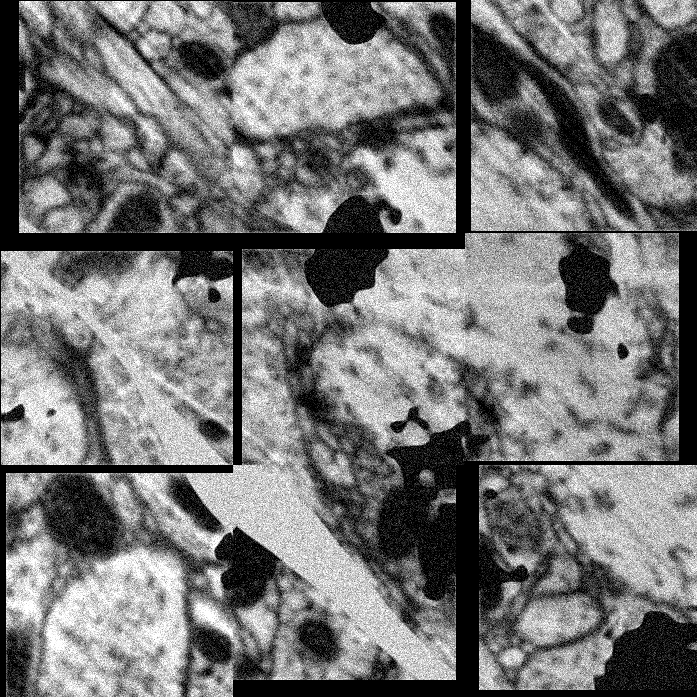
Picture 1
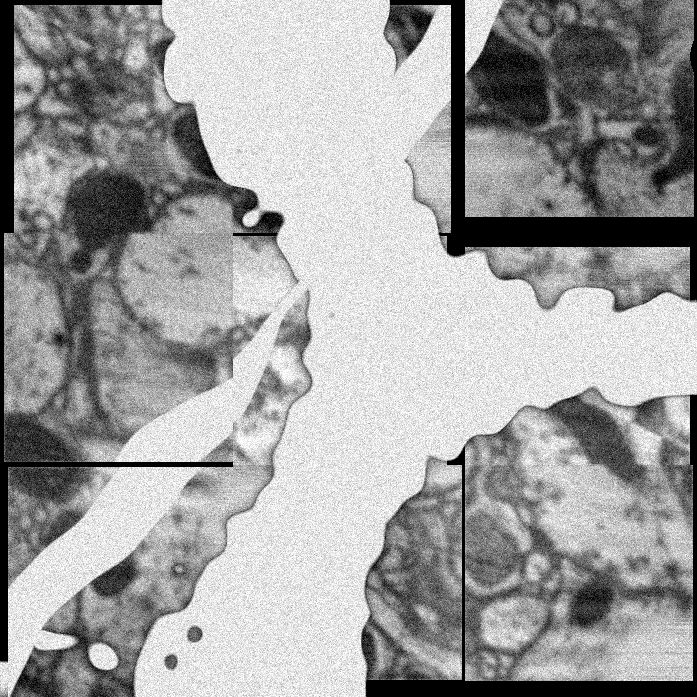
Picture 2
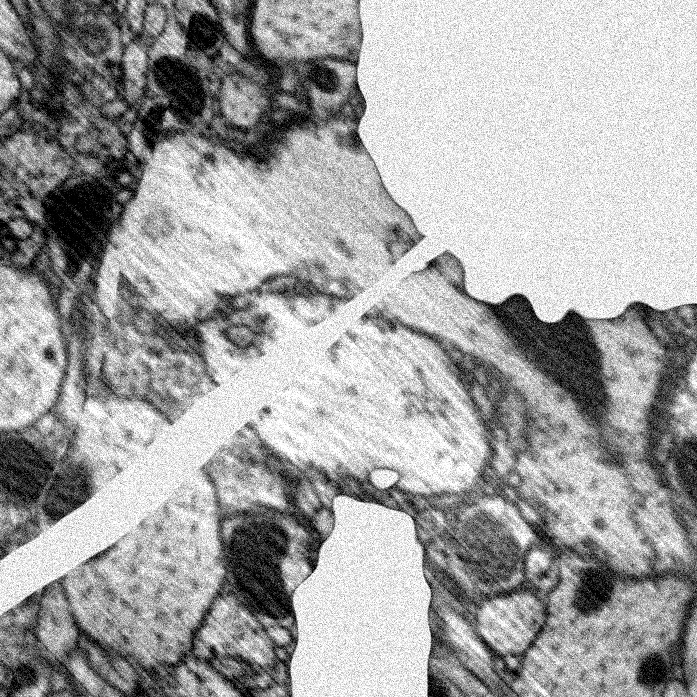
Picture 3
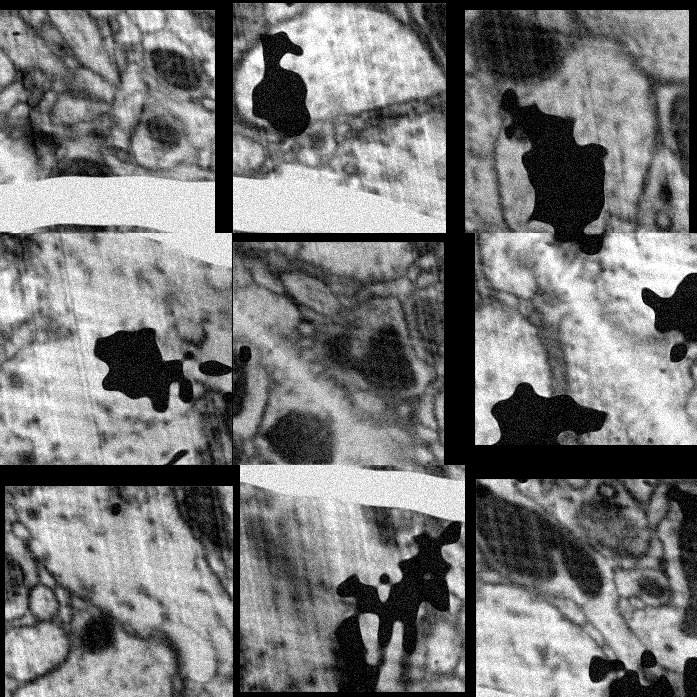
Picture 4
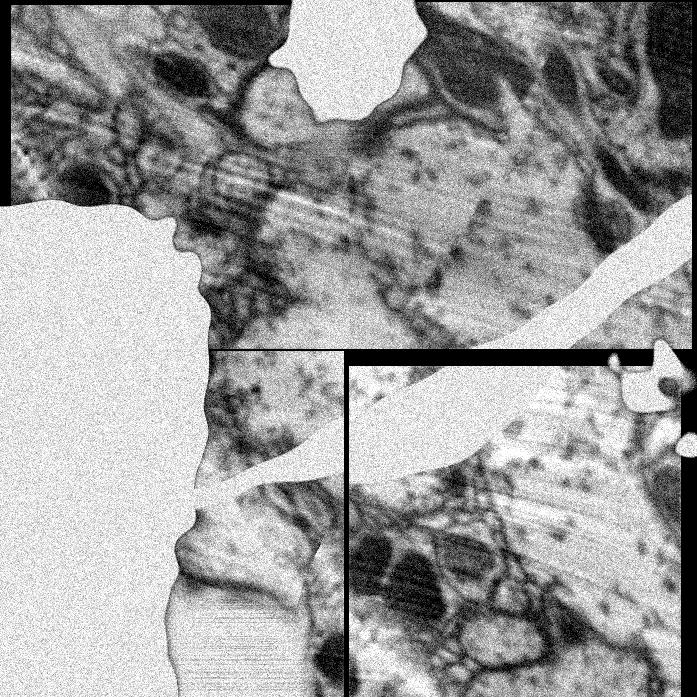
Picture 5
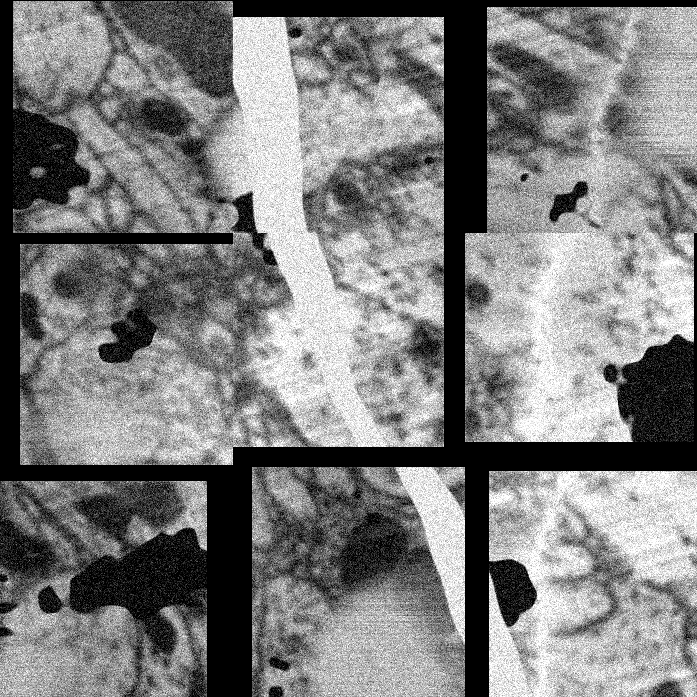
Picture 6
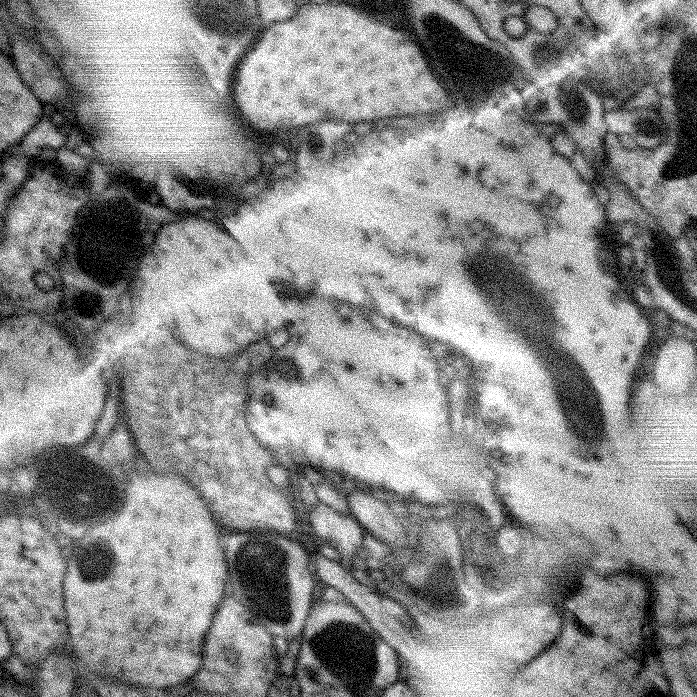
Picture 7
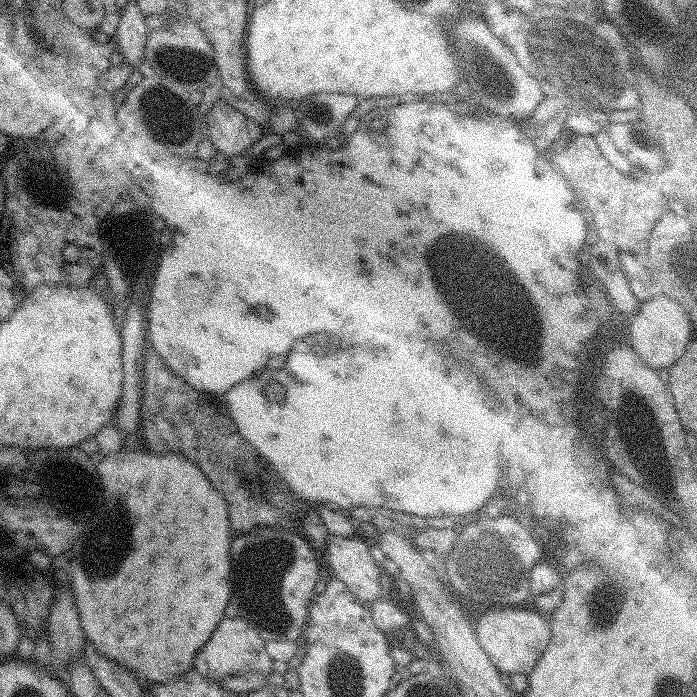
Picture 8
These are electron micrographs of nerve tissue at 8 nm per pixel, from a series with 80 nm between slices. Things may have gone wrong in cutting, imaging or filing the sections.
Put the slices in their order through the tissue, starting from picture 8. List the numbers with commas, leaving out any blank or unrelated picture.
8, 3, 2, 7, 4, 5, 1, 6

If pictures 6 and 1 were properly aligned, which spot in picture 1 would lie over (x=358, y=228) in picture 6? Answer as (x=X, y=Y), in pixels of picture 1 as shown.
(x=327, y=202)

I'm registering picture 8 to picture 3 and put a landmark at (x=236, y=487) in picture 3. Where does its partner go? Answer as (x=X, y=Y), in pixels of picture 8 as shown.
(x=242, y=510)

